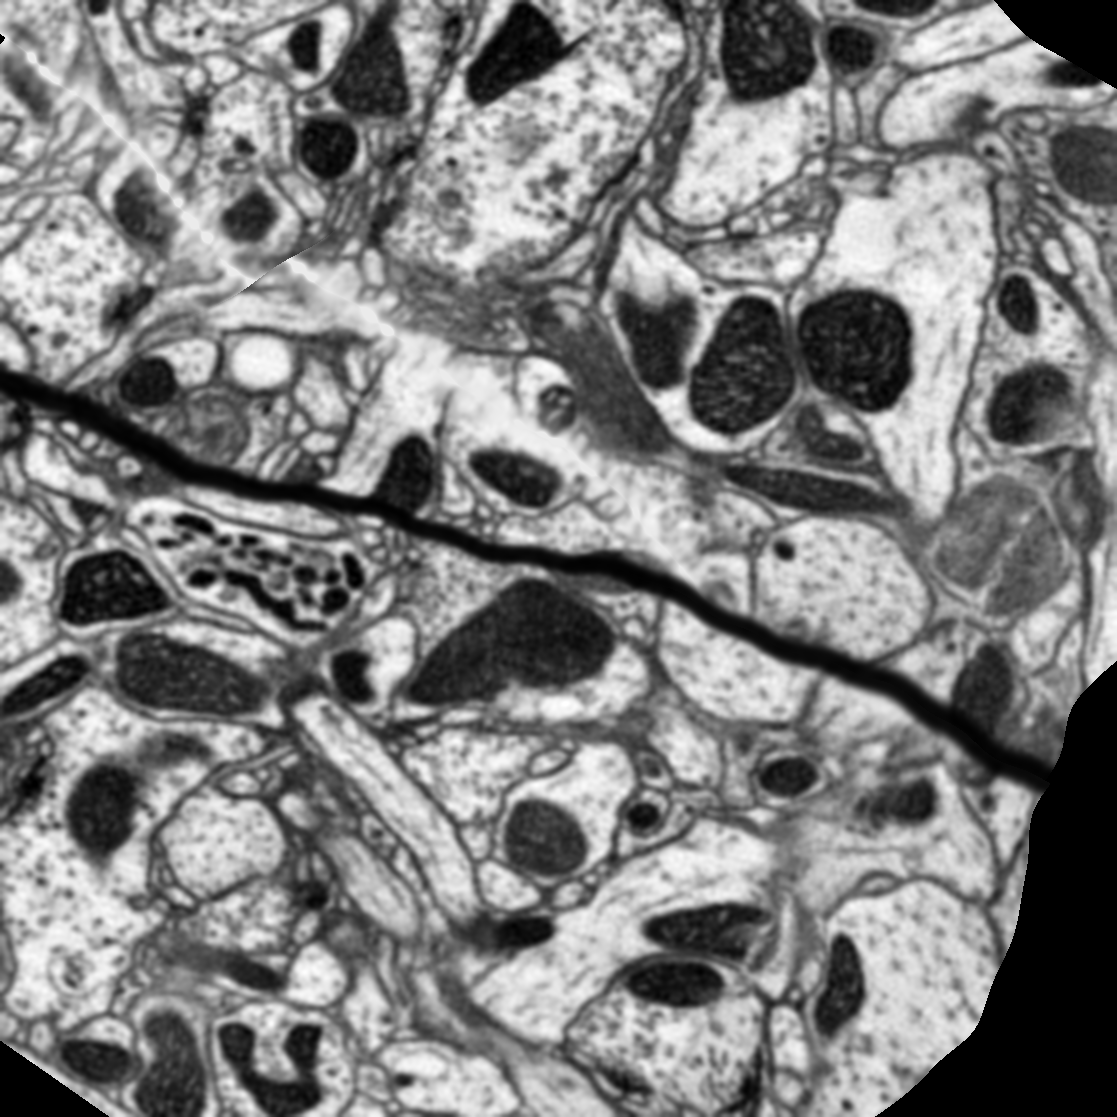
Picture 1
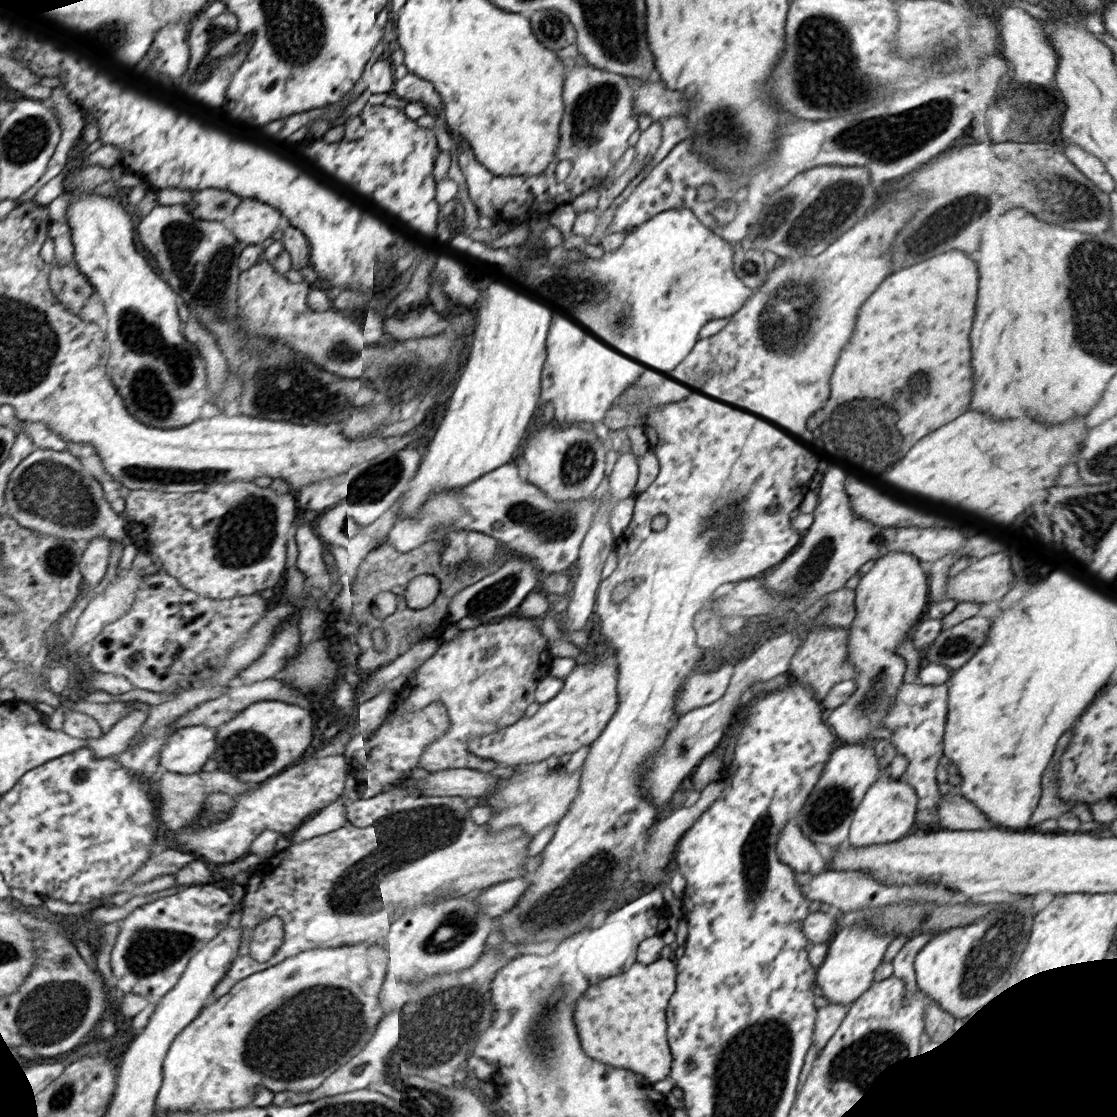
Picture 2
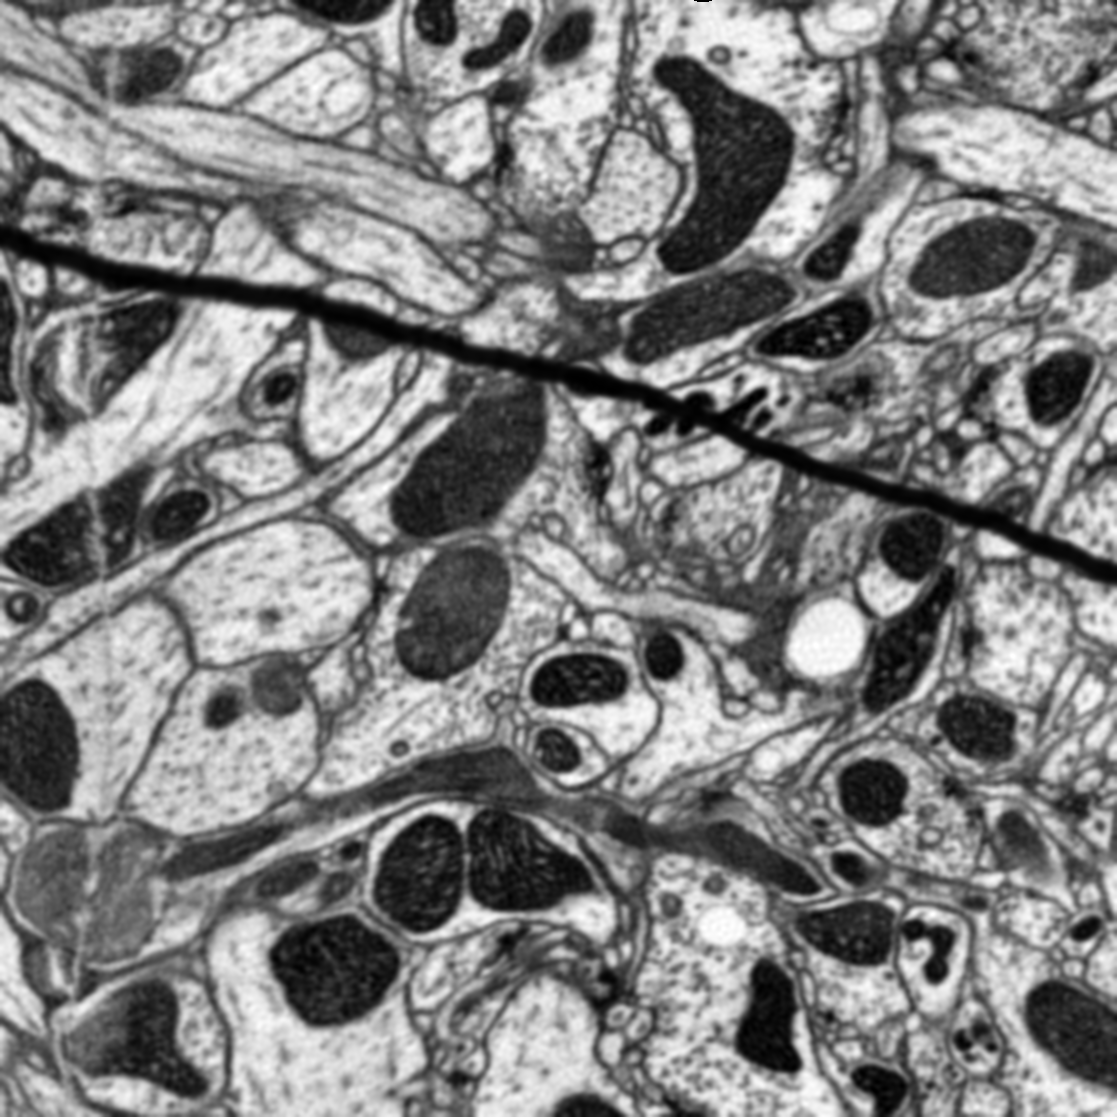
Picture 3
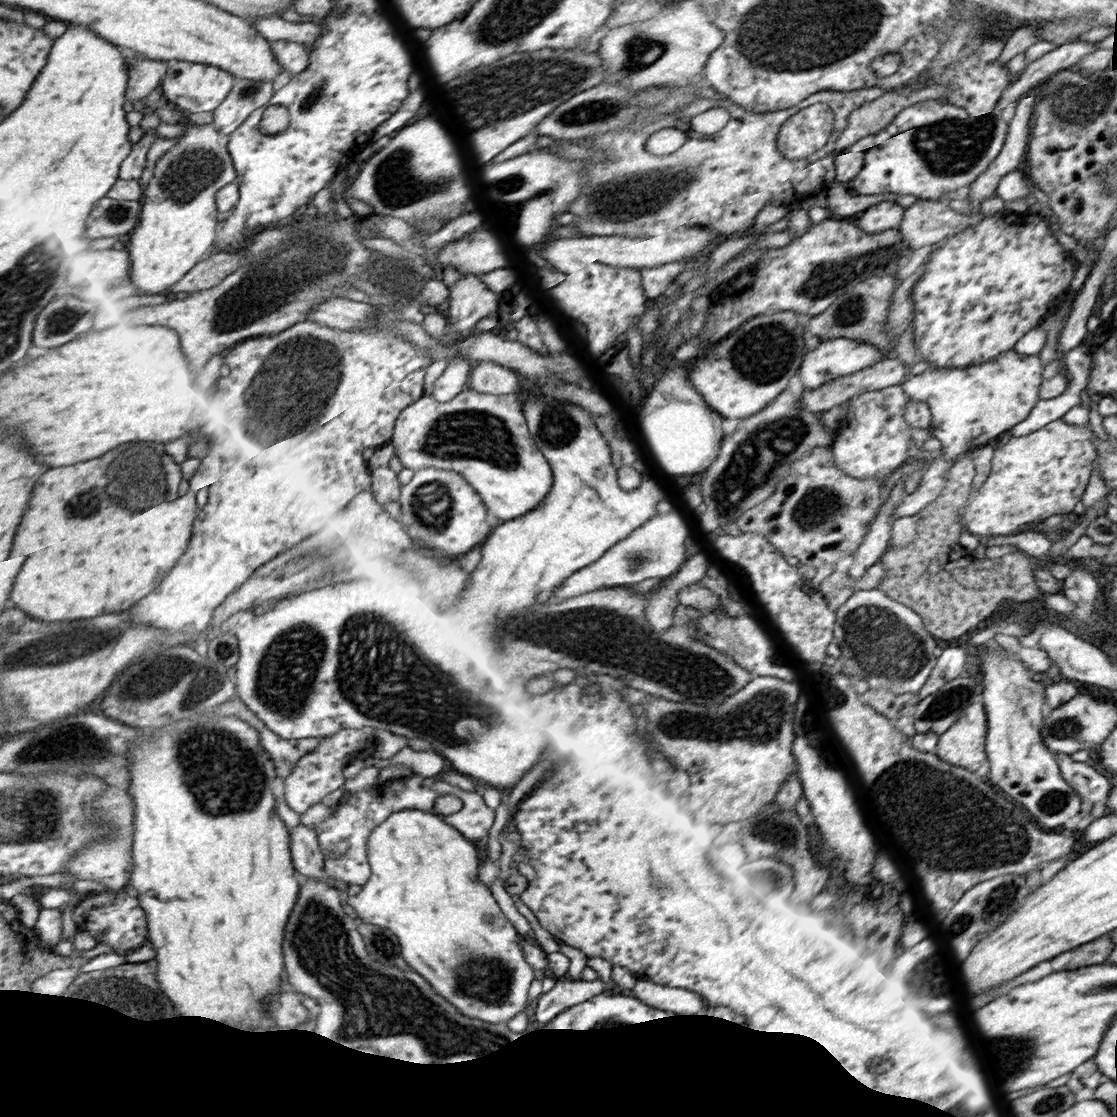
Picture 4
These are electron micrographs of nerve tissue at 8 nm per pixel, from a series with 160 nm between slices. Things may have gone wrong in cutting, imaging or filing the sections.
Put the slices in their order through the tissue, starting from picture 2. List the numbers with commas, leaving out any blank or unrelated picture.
2, 4, 3, 1

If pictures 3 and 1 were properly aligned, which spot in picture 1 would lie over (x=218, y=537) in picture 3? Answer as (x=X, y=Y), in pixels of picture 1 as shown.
(x=765, y=733)

